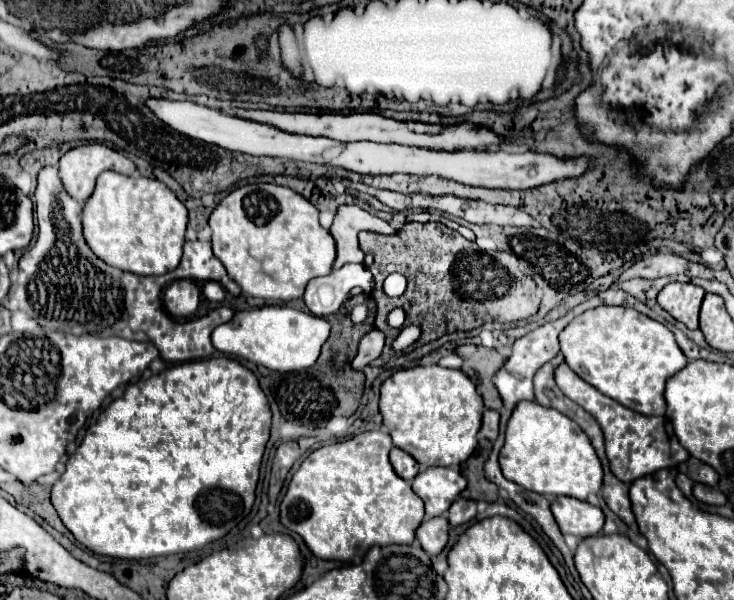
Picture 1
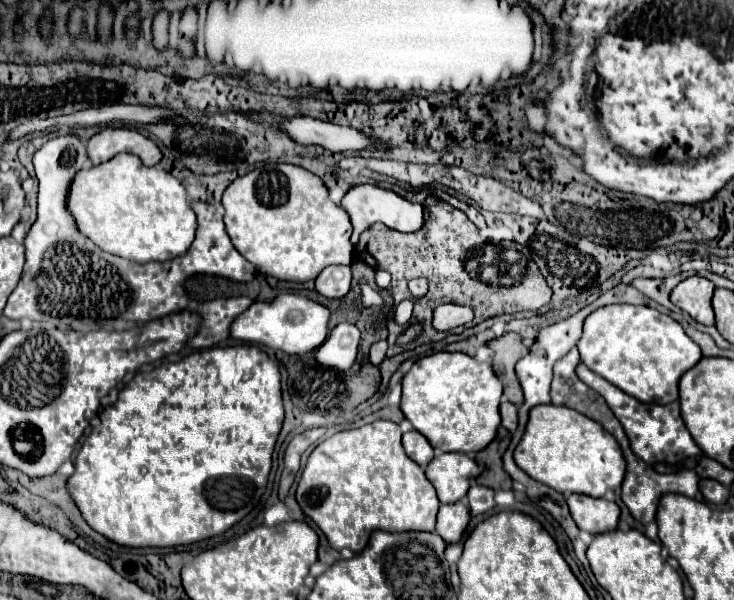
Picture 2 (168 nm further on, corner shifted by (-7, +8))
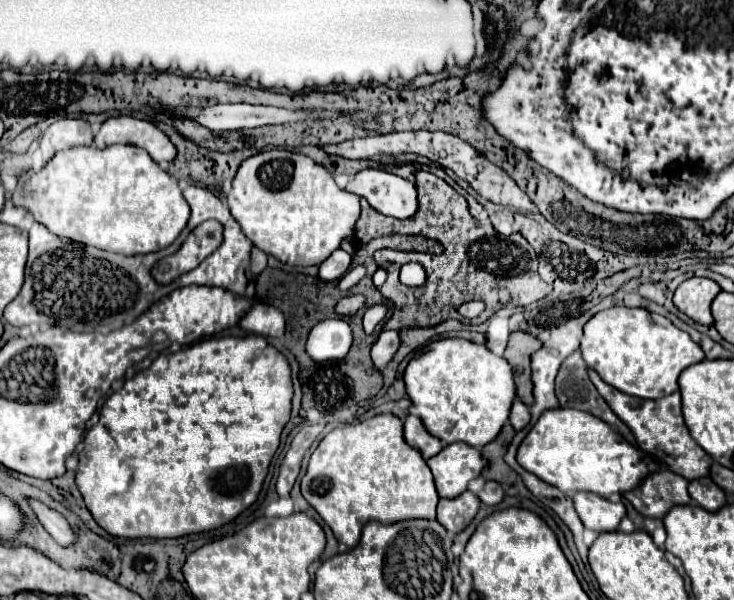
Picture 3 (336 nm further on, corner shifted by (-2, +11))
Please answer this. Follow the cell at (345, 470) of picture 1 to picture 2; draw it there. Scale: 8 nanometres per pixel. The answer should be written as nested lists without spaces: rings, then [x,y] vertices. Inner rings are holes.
[[[377,420],[365,424],[357,430],[337,432],[325,442],[321,442],[309,456],[303,470],[301,482],[297,486],[297,502],[303,512],[323,530],[329,544],[335,550],[349,548],[361,552],[373,530],[405,532],[405,530],[435,530],[435,516],[439,510],[439,500],[433,484],[427,480],[425,470],[409,460],[401,446],[401,428],[389,420]]]

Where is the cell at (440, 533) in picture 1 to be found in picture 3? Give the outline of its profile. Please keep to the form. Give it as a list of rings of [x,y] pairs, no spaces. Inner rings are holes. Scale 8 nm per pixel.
[[[464,491],[454,499],[440,499],[438,523],[450,533],[460,533],[470,525],[478,507],[480,507],[480,501],[472,491]]]

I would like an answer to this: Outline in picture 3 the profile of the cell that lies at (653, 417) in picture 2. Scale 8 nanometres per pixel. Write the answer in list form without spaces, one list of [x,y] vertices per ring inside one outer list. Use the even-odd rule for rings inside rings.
[[[588,369],[588,375],[590,375],[590,381],[596,385],[598,393],[604,397],[604,401],[610,405],[610,409],[630,427],[630,431],[634,433],[636,437],[636,443],[642,451],[654,455],[654,457],[660,457],[664,461],[664,455],[666,455],[666,465],[674,471],[674,473],[680,473],[684,477],[688,477],[688,481],[692,479],[698,479],[698,477],[706,477],[708,475],[708,469],[712,465],[712,457],[704,453],[704,449],[690,437],[688,433],[688,427],[684,425],[684,419],[682,419],[682,411],[680,411],[680,393],[672,393],[672,395],[666,395],[662,399],[654,399],[654,401],[642,401],[642,399],[636,399],[636,397],[630,397],[630,395],[624,395],[622,391],[610,387],[608,383],[604,383],[600,379],[600,375],[594,371],[594,369]]]

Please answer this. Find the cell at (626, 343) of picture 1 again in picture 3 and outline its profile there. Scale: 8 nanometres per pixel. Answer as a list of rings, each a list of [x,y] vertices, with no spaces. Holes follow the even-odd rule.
[[[610,307],[596,313],[584,325],[580,351],[586,365],[598,371],[602,381],[640,399],[660,399],[674,393],[678,389],[678,375],[704,359],[700,345],[670,319],[650,313],[648,309],[630,307]]]

